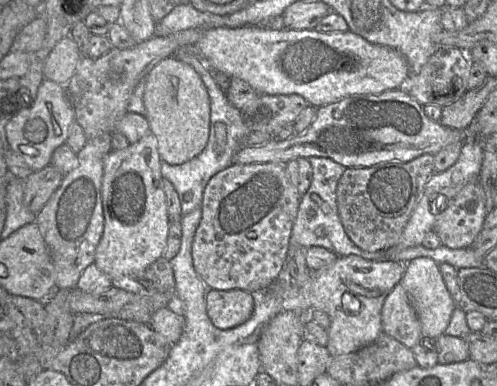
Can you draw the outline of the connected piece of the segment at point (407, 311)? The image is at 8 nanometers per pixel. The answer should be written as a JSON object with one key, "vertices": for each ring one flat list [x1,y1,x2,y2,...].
{"vertices":[[400,284,387,296,381,319,383,332,410,349,423,339,418,316,407,292]]}

